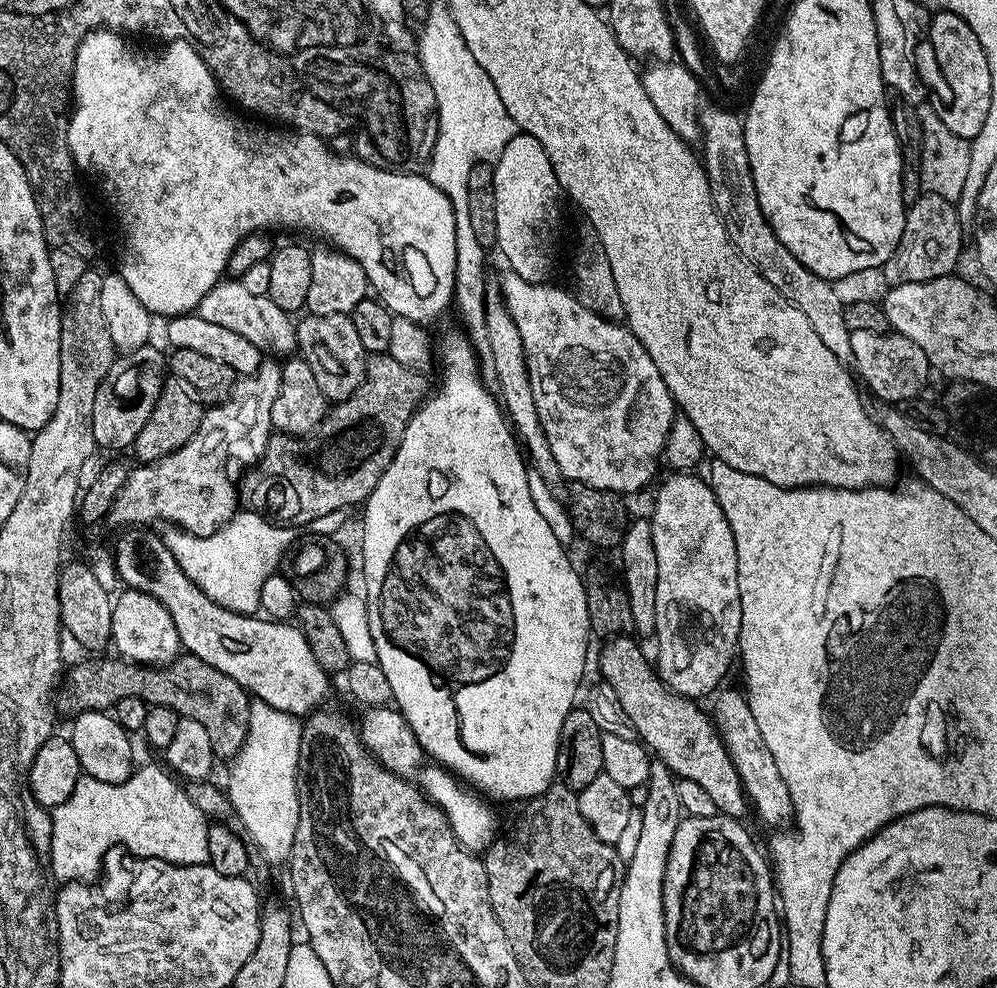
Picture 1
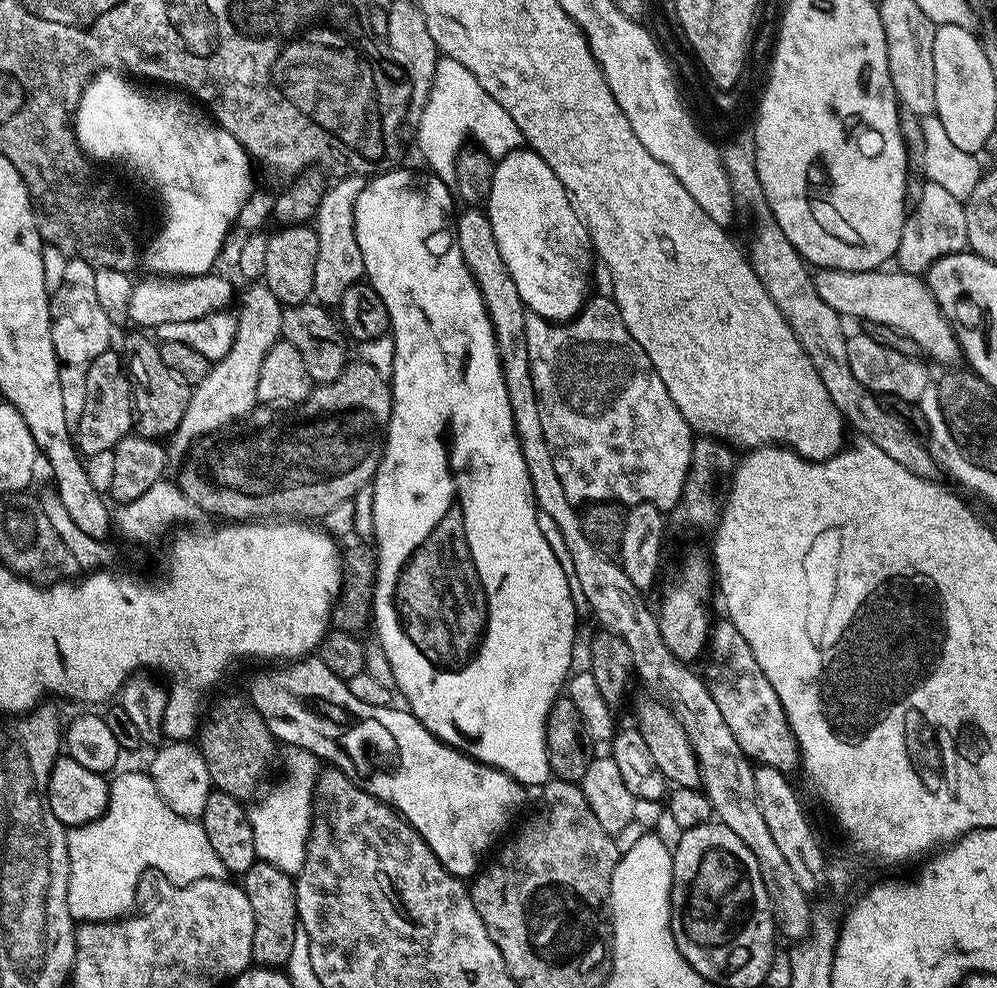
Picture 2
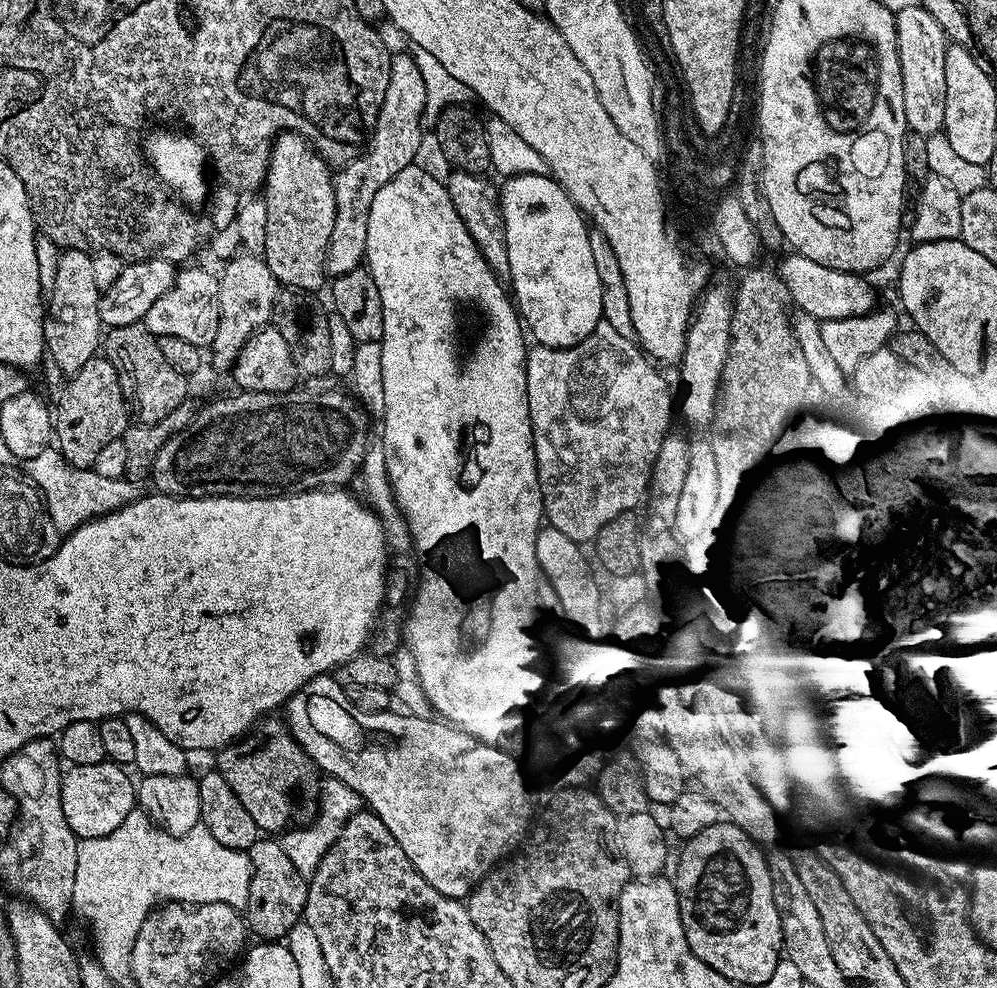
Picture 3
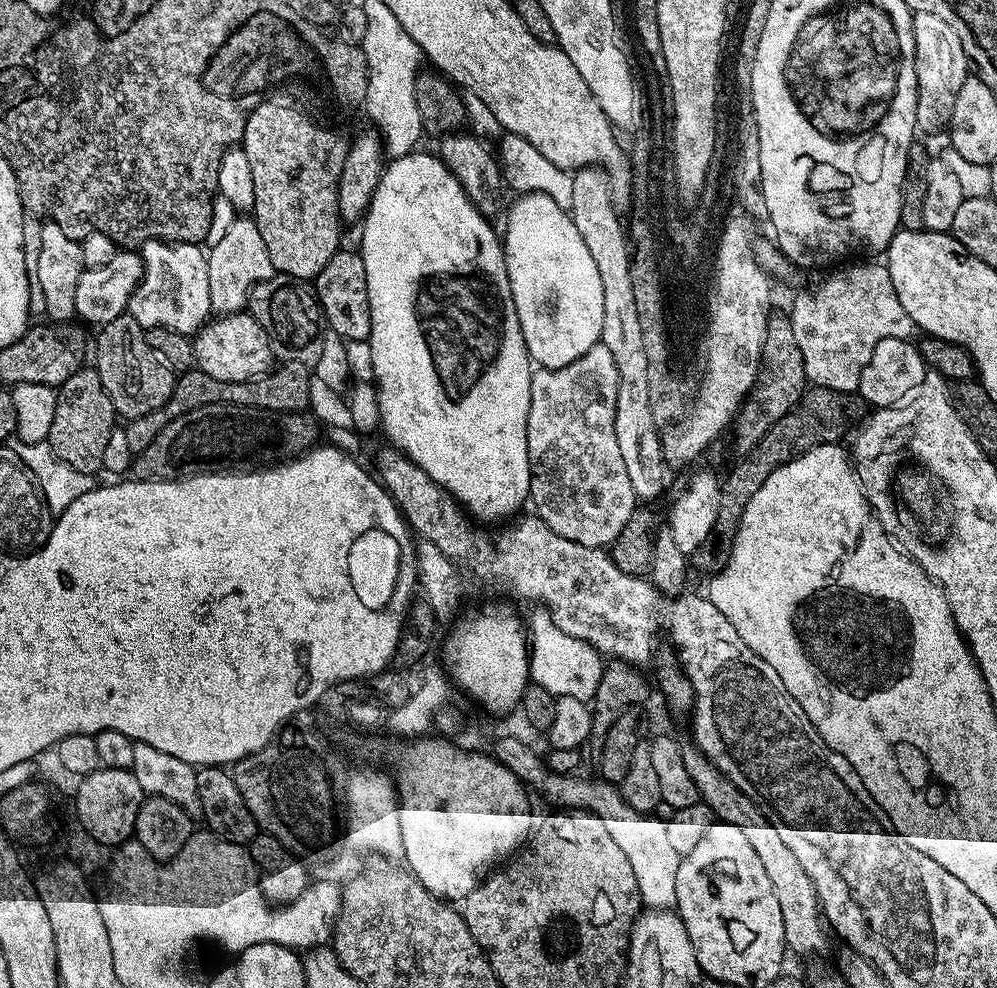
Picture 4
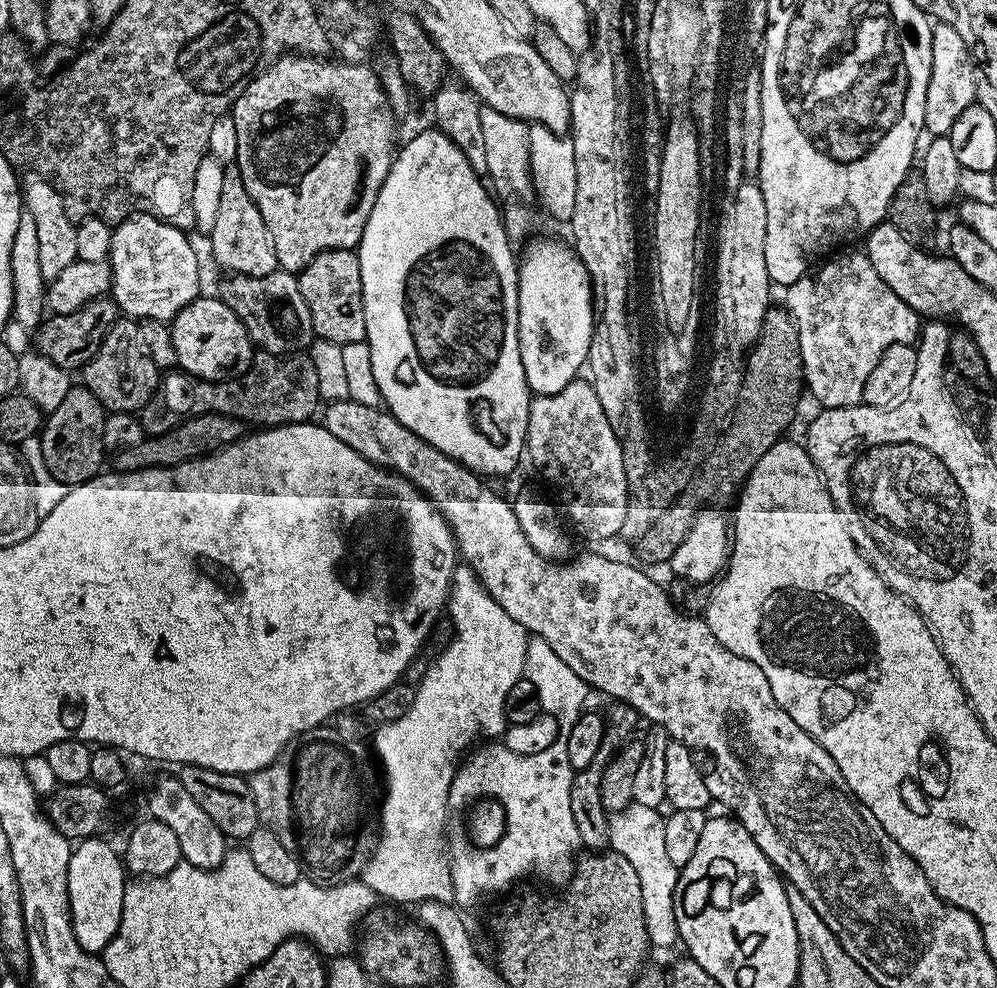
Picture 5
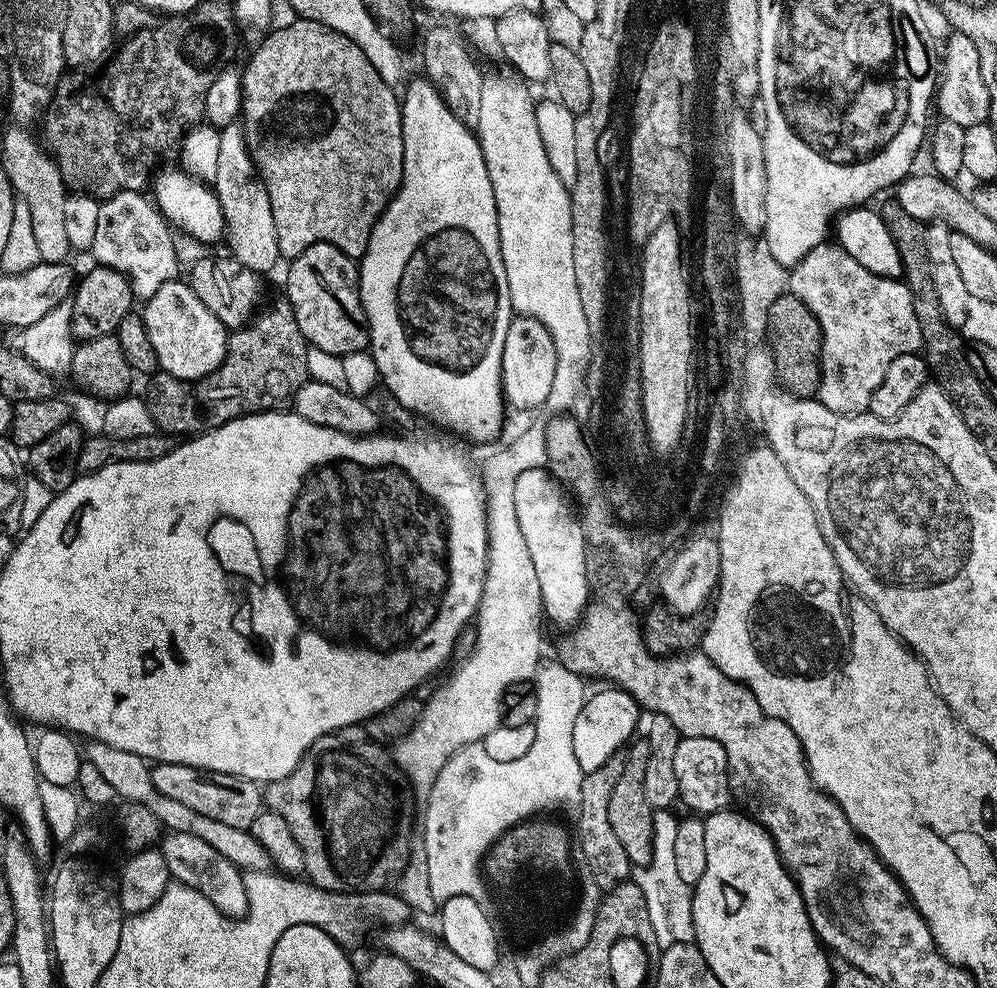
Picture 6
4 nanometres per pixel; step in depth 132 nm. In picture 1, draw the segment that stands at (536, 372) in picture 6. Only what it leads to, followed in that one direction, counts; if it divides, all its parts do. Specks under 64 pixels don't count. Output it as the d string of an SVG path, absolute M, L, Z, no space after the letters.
M525 132L512 135L510 142L506 142L506 150L502 150L502 154L495 157L492 189L494 190L494 206L498 214L498 238L496 239L498 252L504 255L504 260L508 263L507 267L514 274L518 274L518 278L526 278L526 282L534 282L535 284L545 283L549 279L547 276L552 272L552 231L555 230L556 223L560 220L560 196L562 200L562 189L558 178L554 174L554 166L550 166L550 158L546 158L546 150L542 150L542 142L538 142L538 138L534 138Z

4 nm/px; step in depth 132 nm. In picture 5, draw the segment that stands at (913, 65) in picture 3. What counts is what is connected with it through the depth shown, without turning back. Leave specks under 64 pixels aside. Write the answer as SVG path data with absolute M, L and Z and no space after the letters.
M939 22L932 24L932 65L930 66L930 86L926 90L926 114L924 115L924 132L929 137L947 136L952 131L954 122L958 122L958 114L972 104L977 103L976 82L977 69L966 42L962 42L958 30L949 24Z

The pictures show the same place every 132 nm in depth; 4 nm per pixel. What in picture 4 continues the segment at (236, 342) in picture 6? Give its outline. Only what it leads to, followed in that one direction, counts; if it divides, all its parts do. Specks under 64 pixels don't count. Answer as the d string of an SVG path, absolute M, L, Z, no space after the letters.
M289 363L267 372L265 376L260 376L257 380L247 380L245 384L218 382L218 378L210 378L210 374L199 370L179 373L174 390L165 404L158 406L158 410L150 414L142 414L123 425L126 443L130 445L133 454L146 450L146 446L150 446L154 438L158 438L160 431L170 421L207 404L237 404L249 410L262 412L304 412L310 402L311 380L312 376L305 365Z

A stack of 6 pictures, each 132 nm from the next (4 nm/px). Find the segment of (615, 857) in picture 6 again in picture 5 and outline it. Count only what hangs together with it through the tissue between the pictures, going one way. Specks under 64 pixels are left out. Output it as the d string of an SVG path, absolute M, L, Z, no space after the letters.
M619 702L609 703L608 712L603 713L604 733L602 742L598 745L598 754L594 754L594 762L590 766L579 769L572 777L570 786L570 811L574 814L574 823L578 825L581 845L588 850L604 850L609 847L608 842L608 818L609 813L602 806L602 774L606 766L613 760L624 747L633 739L636 727L642 724L642 717L634 706Z

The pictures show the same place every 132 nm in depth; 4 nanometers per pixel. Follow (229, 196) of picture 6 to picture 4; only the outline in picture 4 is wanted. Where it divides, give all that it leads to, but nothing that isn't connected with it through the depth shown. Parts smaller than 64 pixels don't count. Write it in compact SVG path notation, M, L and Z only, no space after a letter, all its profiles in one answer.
M237 218L230 222L230 230L226 230L222 239L207 249L206 255L210 274L210 302L216 314L245 311L248 295L255 284L277 275L270 262L270 253L266 251L266 242L262 242L262 234L258 234L258 226L252 218Z

